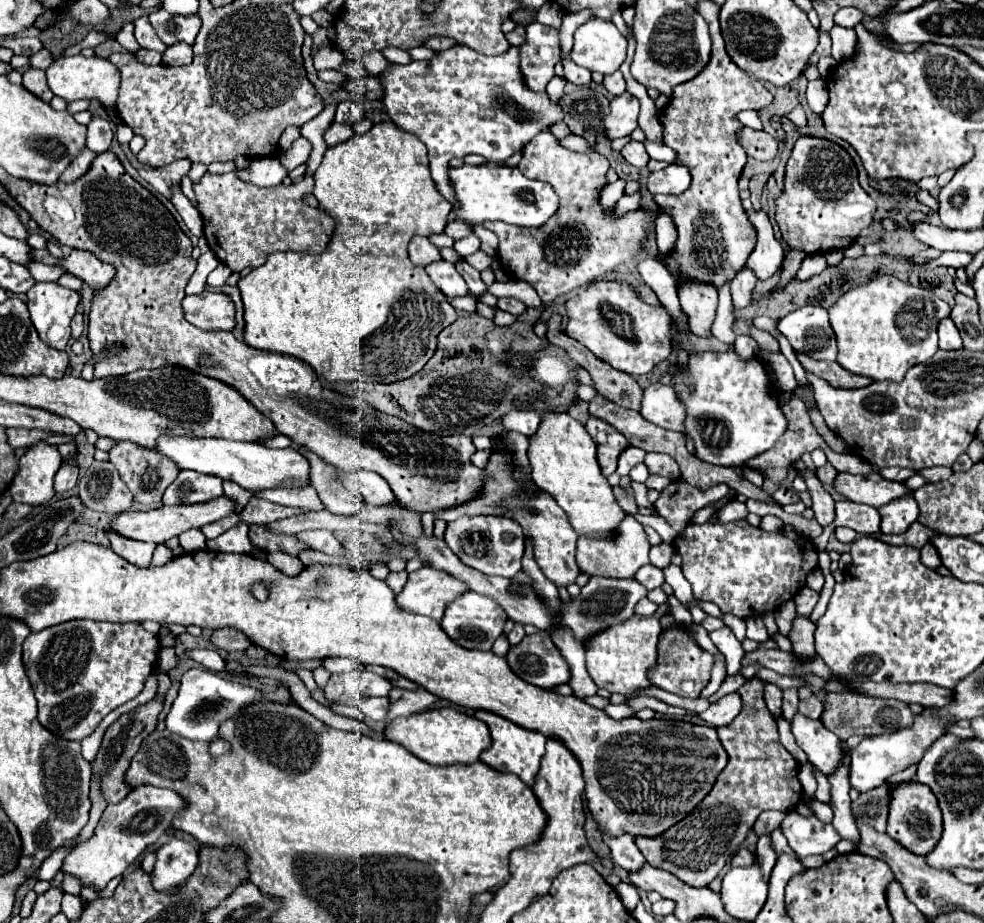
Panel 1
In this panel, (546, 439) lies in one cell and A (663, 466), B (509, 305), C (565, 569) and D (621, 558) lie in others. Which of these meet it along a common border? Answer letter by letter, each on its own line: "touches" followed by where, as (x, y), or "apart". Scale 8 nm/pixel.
A: apart
B: apart
C: touches (562, 509)
D: touches (606, 536)

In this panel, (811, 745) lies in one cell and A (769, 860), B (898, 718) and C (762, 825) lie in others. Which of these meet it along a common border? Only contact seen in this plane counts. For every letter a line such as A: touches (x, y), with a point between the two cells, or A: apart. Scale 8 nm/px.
A: apart
B: touches (830, 729)
C: apart

